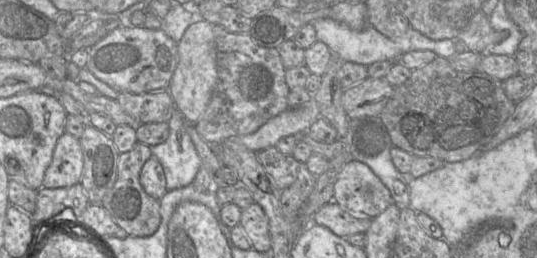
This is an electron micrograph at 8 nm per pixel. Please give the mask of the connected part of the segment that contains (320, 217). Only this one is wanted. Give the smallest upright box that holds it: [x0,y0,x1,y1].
[313,202,372,238]

